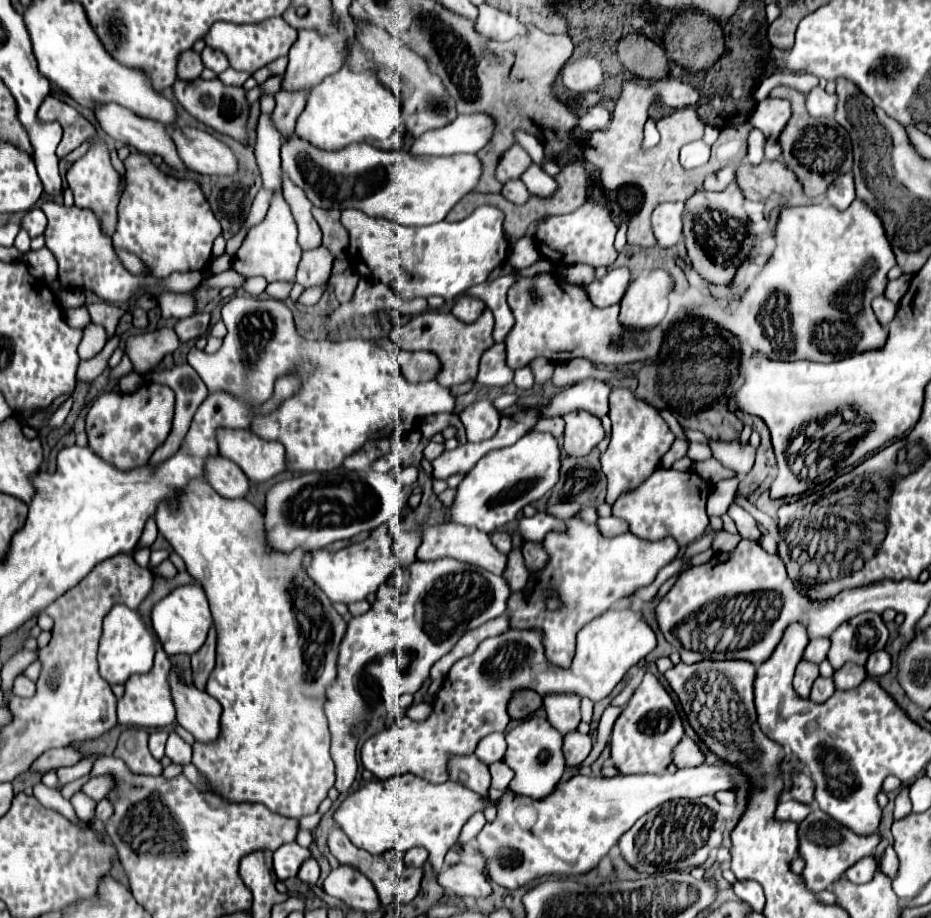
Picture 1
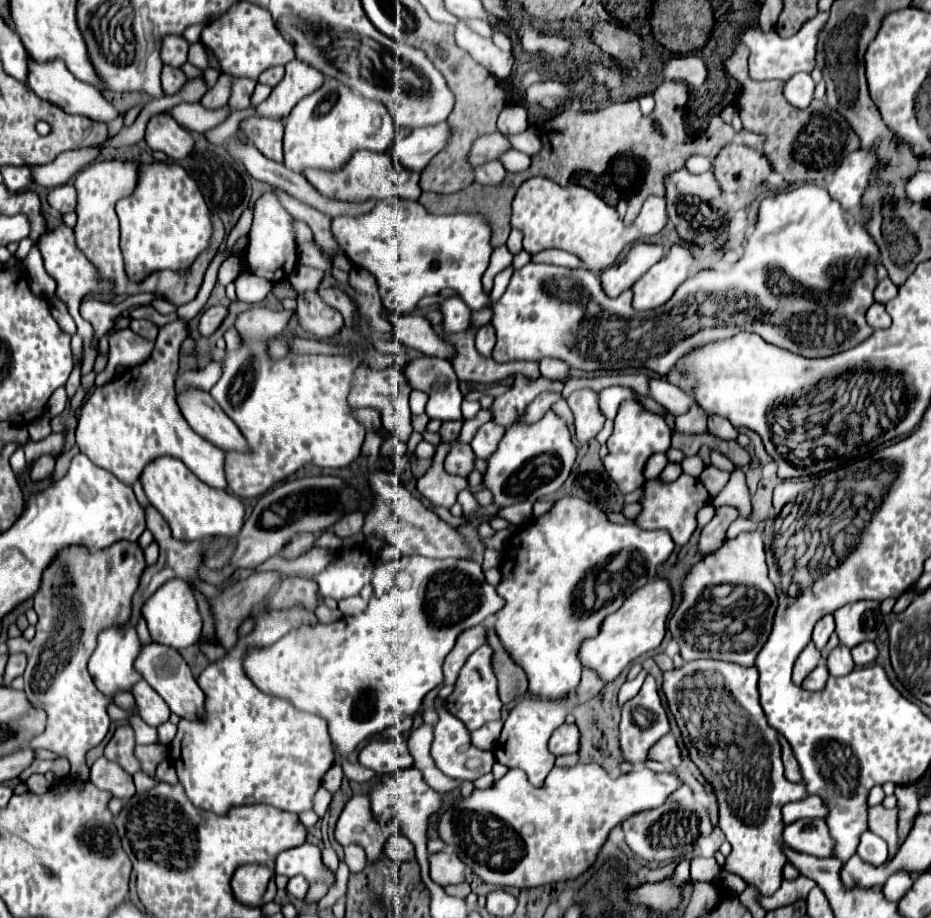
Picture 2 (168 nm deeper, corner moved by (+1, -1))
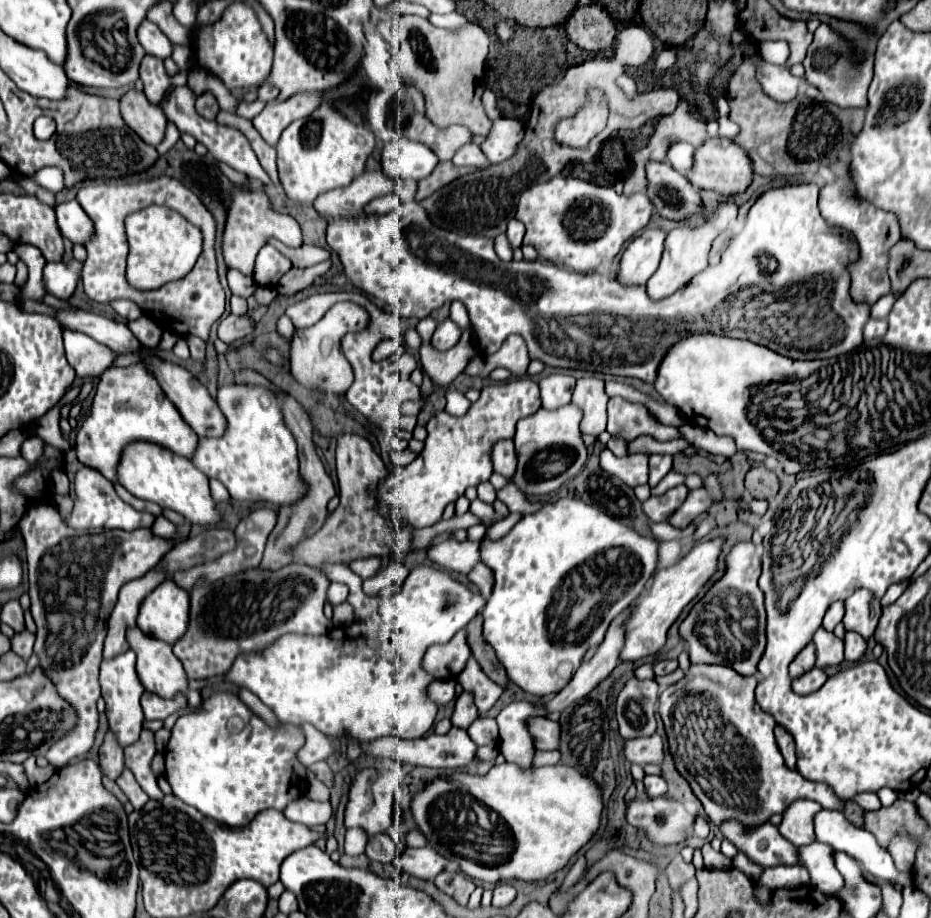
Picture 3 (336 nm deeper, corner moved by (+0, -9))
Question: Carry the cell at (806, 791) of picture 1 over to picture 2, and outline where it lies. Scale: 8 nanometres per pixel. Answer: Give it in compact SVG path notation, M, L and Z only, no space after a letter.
M779 735L779 743L783 747L783 765L785 765L785 777L791 779L791 783L801 783L803 777L801 777L801 771L799 771L799 763L797 759L793 757L793 751L789 747L789 743Z

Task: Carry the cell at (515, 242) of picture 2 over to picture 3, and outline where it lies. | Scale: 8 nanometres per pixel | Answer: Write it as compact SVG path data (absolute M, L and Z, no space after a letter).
M512 219L508 223L508 231L506 233L508 233L508 239L510 239L512 247L520 247L522 245L522 237L524 237L524 225L522 225L522 221Z

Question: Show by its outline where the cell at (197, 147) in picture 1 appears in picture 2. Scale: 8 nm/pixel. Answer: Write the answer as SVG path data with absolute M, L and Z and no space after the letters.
M161 113L147 123L145 141L153 151L163 151L171 159L185 159L193 151L191 133L181 127L173 117Z

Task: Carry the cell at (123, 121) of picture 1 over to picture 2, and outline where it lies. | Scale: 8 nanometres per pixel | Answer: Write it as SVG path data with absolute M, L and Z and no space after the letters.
M29 59L29 89L33 93L37 93L41 99L49 101L49 103L55 103L57 107L61 107L63 111L71 113L71 115L83 115L91 121L97 121L97 123L111 123L115 121L121 111L117 111L105 97L99 89L95 89L93 85L85 83L85 81L79 81L67 67L65 63L61 63L59 59L51 61L51 63L35 63Z

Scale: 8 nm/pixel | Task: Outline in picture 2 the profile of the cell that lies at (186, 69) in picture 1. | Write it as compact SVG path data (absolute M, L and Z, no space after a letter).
M165 37L163 39L163 49L161 49L161 59L165 65L171 67L183 67L187 63L187 53L189 53L189 43L183 37Z

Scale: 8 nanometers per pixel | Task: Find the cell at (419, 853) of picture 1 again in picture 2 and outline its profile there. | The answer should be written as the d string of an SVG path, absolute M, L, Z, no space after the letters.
M395 833L387 847L385 847L385 853L395 861L395 863L403 863L403 861L413 861L415 859L415 847L413 843L403 835L403 833Z

